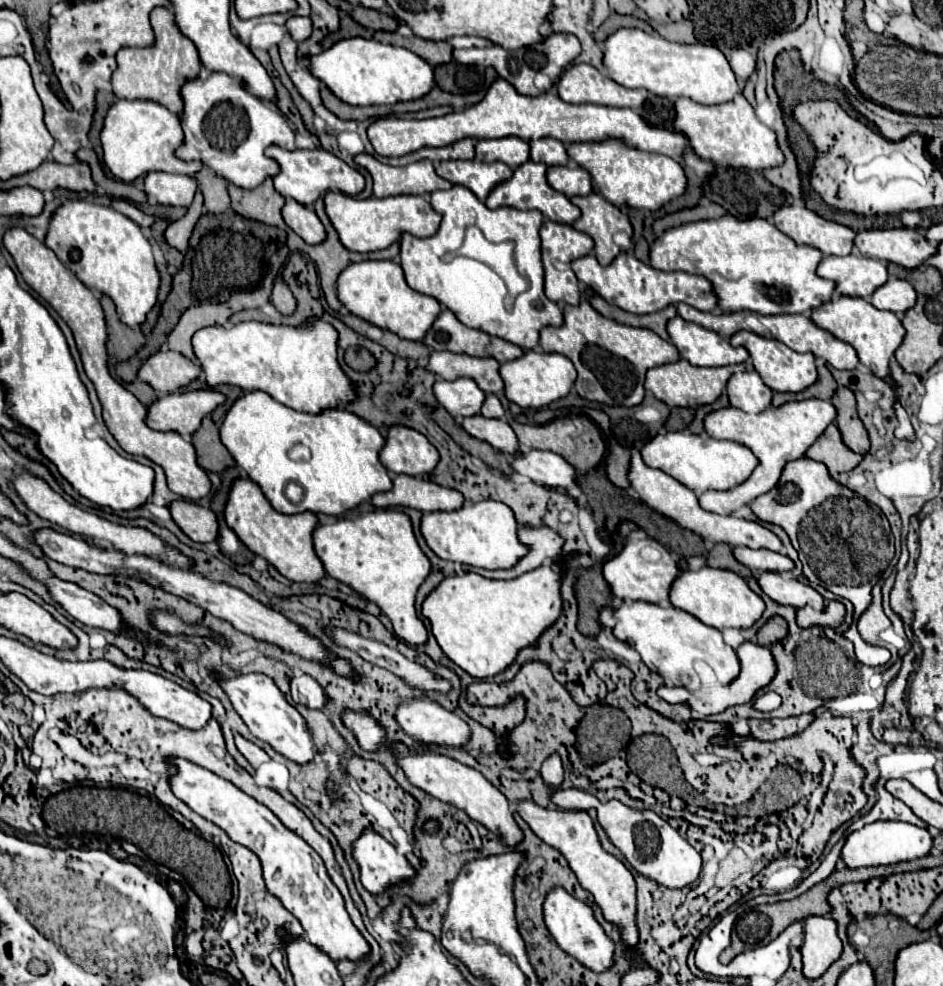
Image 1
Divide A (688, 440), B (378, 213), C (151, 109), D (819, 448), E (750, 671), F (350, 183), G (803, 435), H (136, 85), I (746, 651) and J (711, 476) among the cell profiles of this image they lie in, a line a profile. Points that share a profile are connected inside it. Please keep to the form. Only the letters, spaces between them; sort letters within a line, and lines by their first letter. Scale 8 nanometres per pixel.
A J
B
C
D
E I
F
G
H

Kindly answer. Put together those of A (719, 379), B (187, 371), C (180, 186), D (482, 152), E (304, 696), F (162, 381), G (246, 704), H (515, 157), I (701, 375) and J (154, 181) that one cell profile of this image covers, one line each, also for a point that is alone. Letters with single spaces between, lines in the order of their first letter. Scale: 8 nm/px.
A I
B F
C J
D H
E
G

